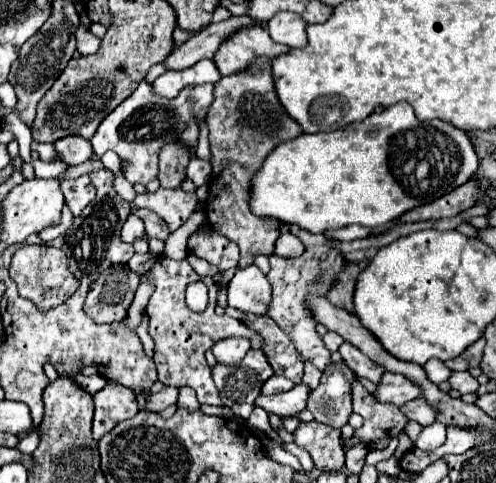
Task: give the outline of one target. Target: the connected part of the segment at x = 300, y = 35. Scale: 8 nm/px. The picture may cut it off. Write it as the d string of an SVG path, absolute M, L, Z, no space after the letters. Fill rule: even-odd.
M276 13L266 29L276 43L288 45L290 49L306 47L306 21L296 13Z

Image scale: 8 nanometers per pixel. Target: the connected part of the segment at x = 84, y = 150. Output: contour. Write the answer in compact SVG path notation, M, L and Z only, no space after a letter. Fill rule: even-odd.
M76 135L58 139L58 141L54 143L54 147L58 149L58 153L62 155L62 159L64 159L68 165L80 165L80 163L92 159L92 155L94 155L90 141L86 141L86 139L82 139L82 137L76 137Z

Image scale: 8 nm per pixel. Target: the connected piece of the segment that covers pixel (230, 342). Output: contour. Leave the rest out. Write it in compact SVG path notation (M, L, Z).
M222 339L212 347L212 353L220 365L234 367L242 361L248 349L250 349L248 339Z

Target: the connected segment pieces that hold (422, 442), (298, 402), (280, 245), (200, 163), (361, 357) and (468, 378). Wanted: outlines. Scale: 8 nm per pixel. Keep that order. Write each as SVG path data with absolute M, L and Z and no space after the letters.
M434 423L434 425L428 425L422 429L422 433L416 441L416 447L424 449L424 451L432 451L432 449L440 447L444 441L446 441L446 427L442 423Z
M294 385L294 389L290 389L286 393L278 393L278 395L270 395L270 397L260 395L256 399L256 405L268 413L276 413L280 417L290 417L290 415L296 415L302 409L306 409L308 397L310 397L310 389L306 389L306 385Z
M282 233L276 241L276 251L278 257L296 257L304 253L304 245L292 235L292 233Z
M194 156L187 167L186 177L199 187L210 182L211 164Z
M344 341L338 349L338 353L342 355L342 359L346 361L346 365L358 375L358 377L366 377L372 383L378 383L378 379L382 377L384 371L380 371L360 349L354 349L354 345L350 345L348 341Z
M452 371L448 383L452 389L458 389L460 393L476 393L478 381L468 373L468 371Z

